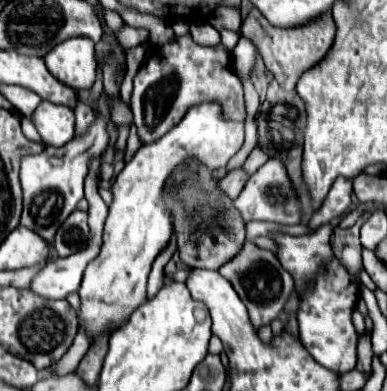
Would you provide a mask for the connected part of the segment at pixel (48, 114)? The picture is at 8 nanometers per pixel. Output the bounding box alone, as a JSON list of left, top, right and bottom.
[30,101,74,147]

